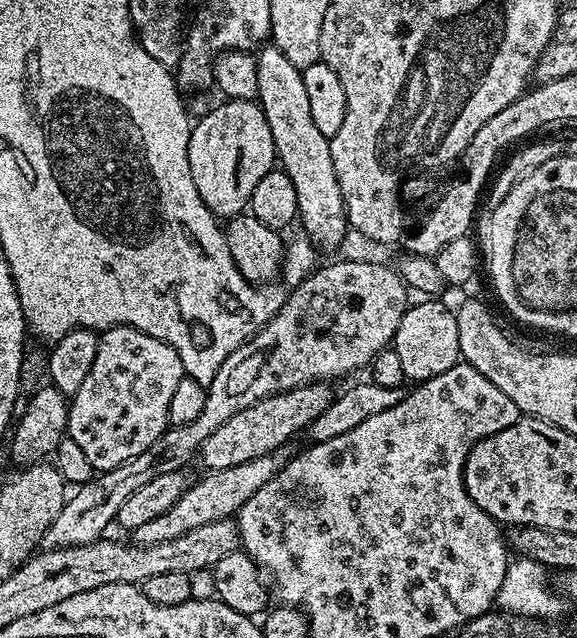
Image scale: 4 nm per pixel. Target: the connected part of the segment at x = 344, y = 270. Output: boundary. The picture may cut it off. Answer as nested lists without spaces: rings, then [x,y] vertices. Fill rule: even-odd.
[[[337,261],[334,265],[322,264],[314,268],[308,277],[304,277],[298,285],[292,286],[284,298],[281,310],[274,315],[259,332],[244,341],[238,349],[231,351],[227,359],[219,367],[215,379],[207,387],[203,411],[191,423],[174,425],[166,429],[143,455],[135,455],[127,463],[114,469],[106,469],[96,479],[89,481],[76,490],[77,493],[66,500],[63,511],[51,523],[51,527],[43,535],[41,545],[45,549],[62,549],[72,545],[90,545],[92,541],[102,540],[106,536],[105,528],[116,522],[119,507],[123,507],[132,493],[139,491],[146,483],[158,475],[167,475],[167,471],[179,471],[188,466],[188,461],[198,456],[207,439],[231,419],[231,415],[239,415],[247,407],[267,399],[271,395],[279,395],[291,391],[300,385],[309,385],[312,381],[328,382],[329,377],[341,377],[344,373],[353,373],[356,369],[372,366],[375,355],[379,351],[390,348],[395,331],[399,327],[399,319],[403,319],[407,308],[405,293],[407,286],[396,268],[380,265],[377,261]]]

